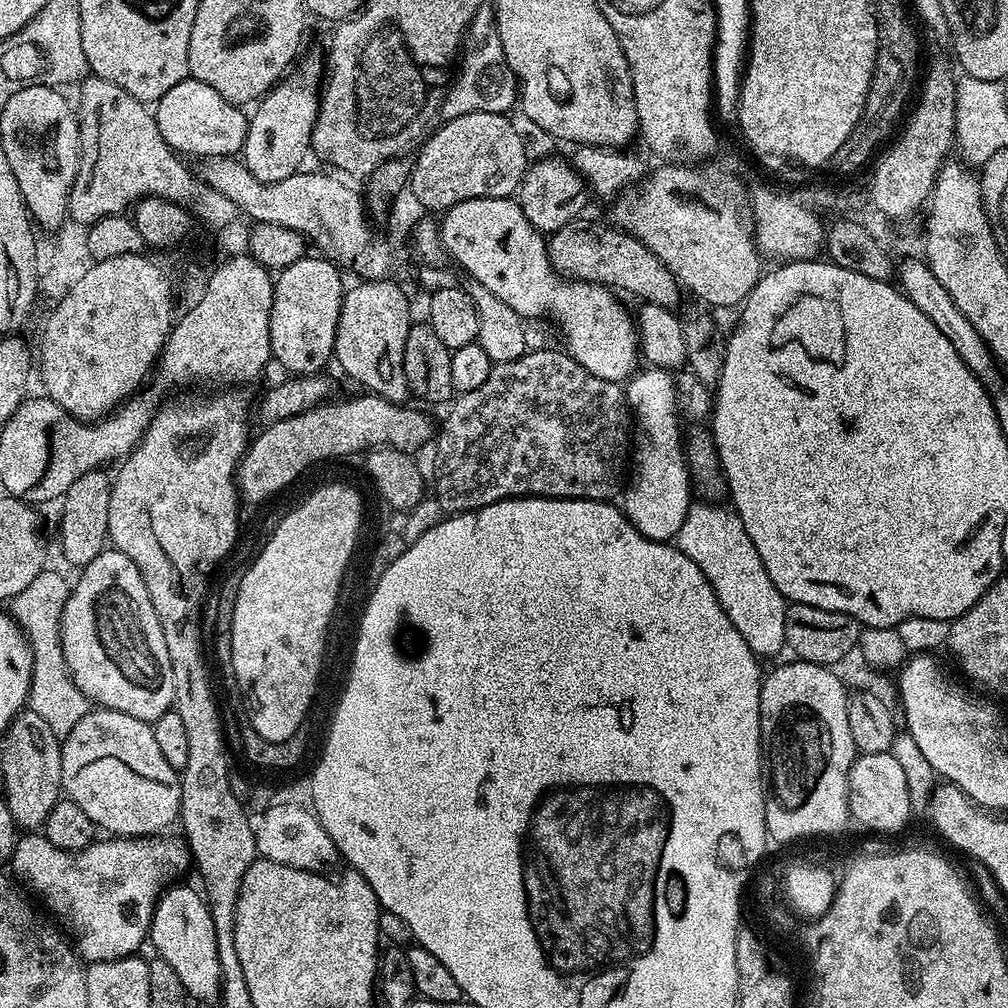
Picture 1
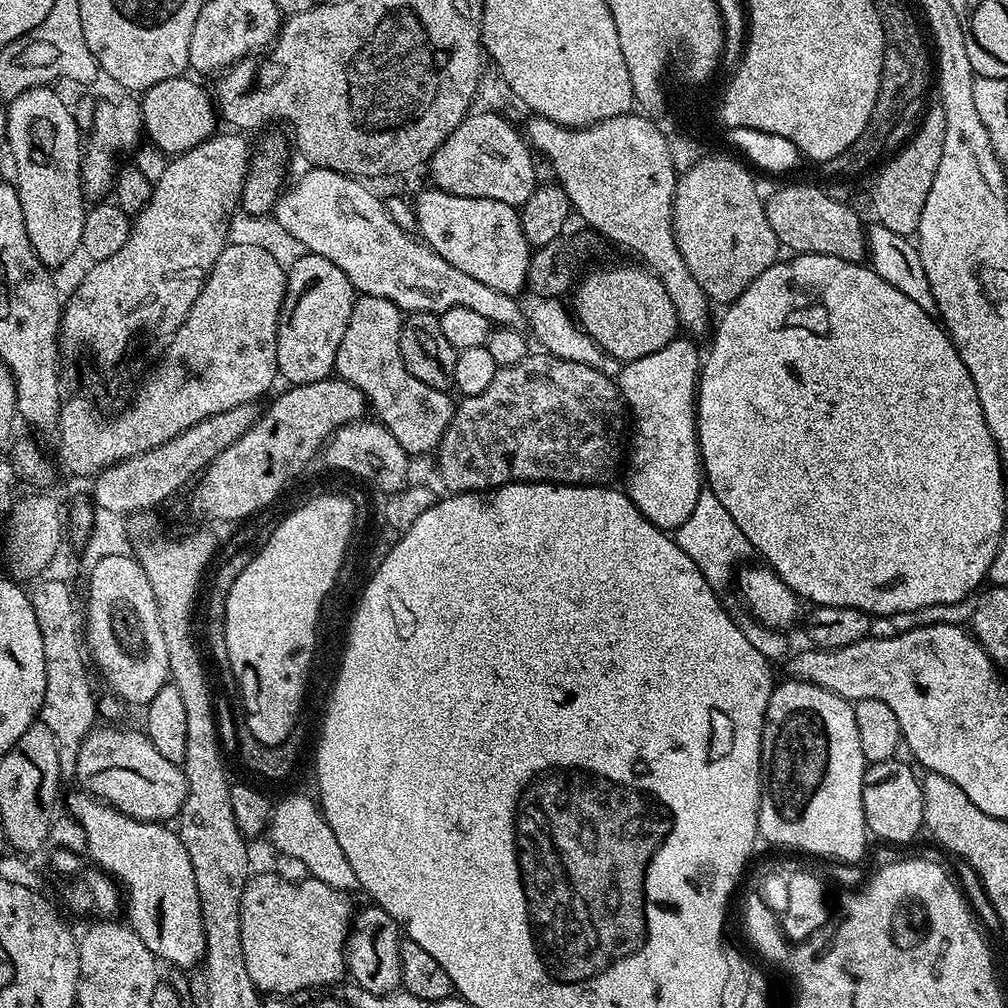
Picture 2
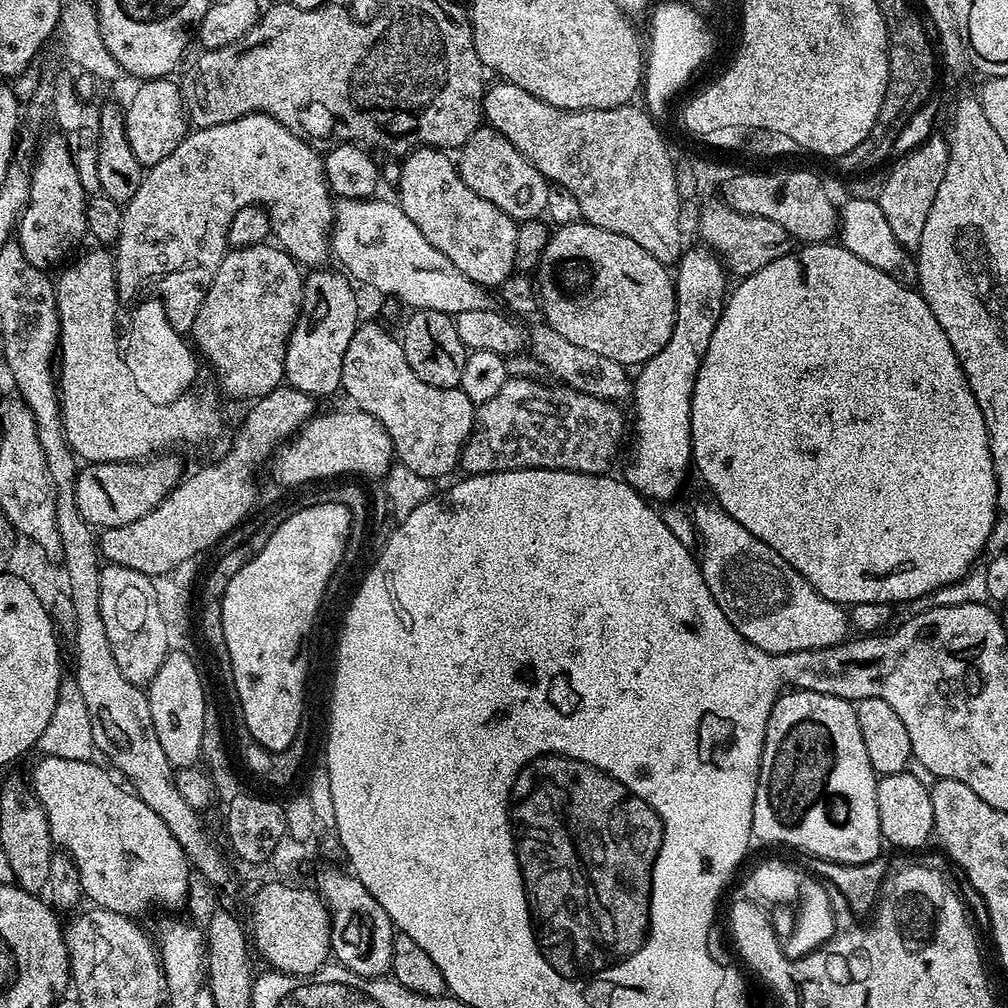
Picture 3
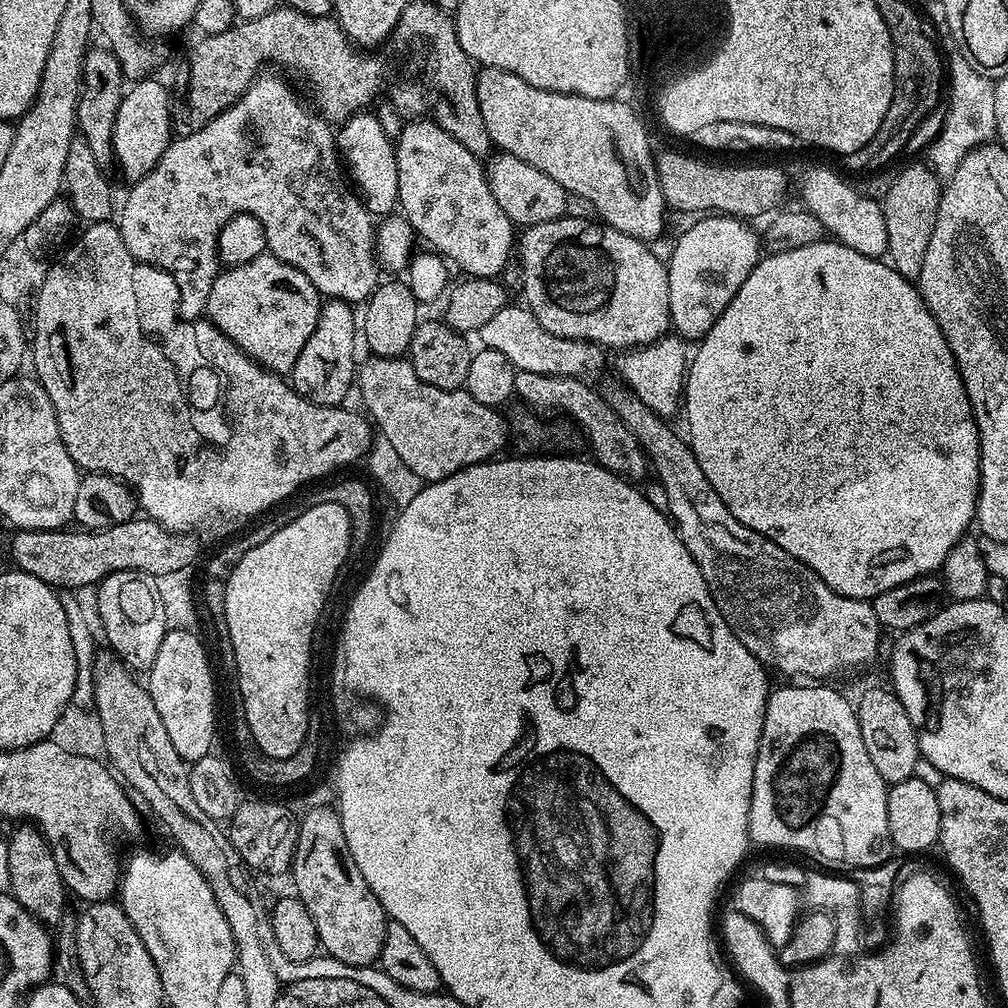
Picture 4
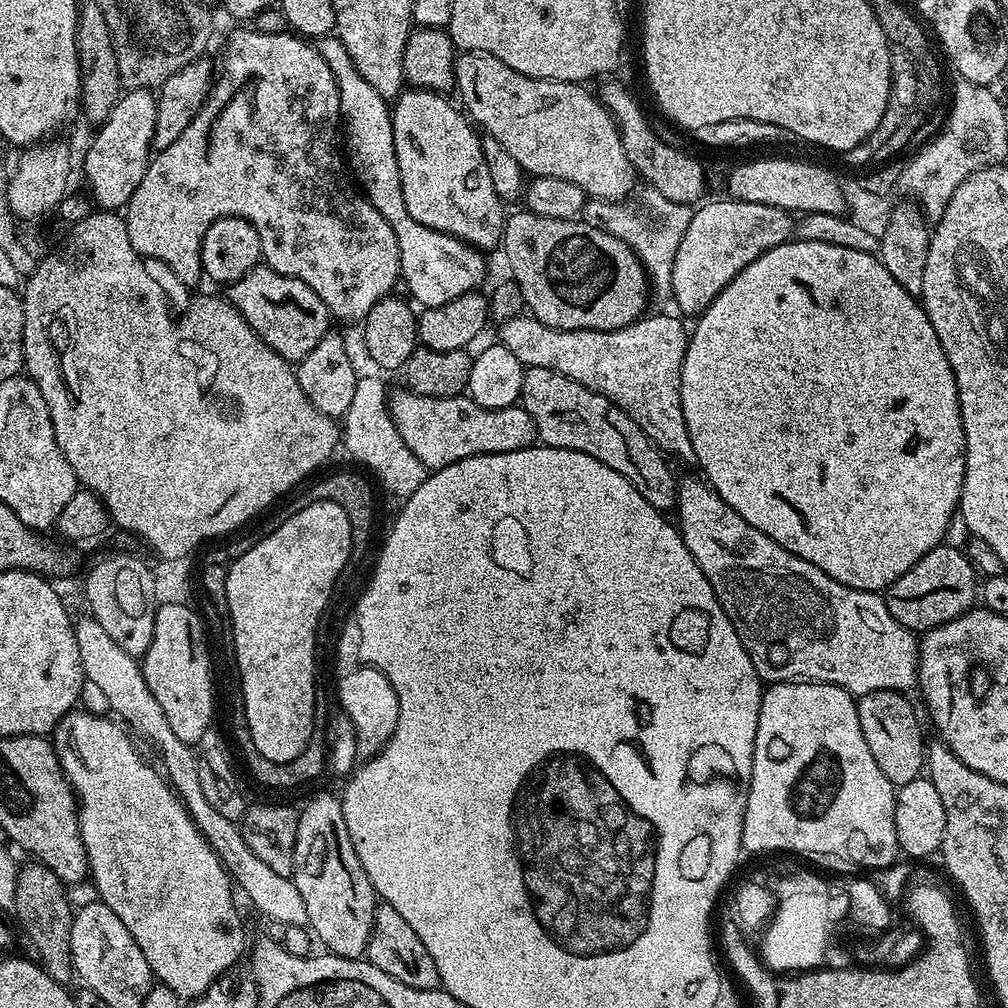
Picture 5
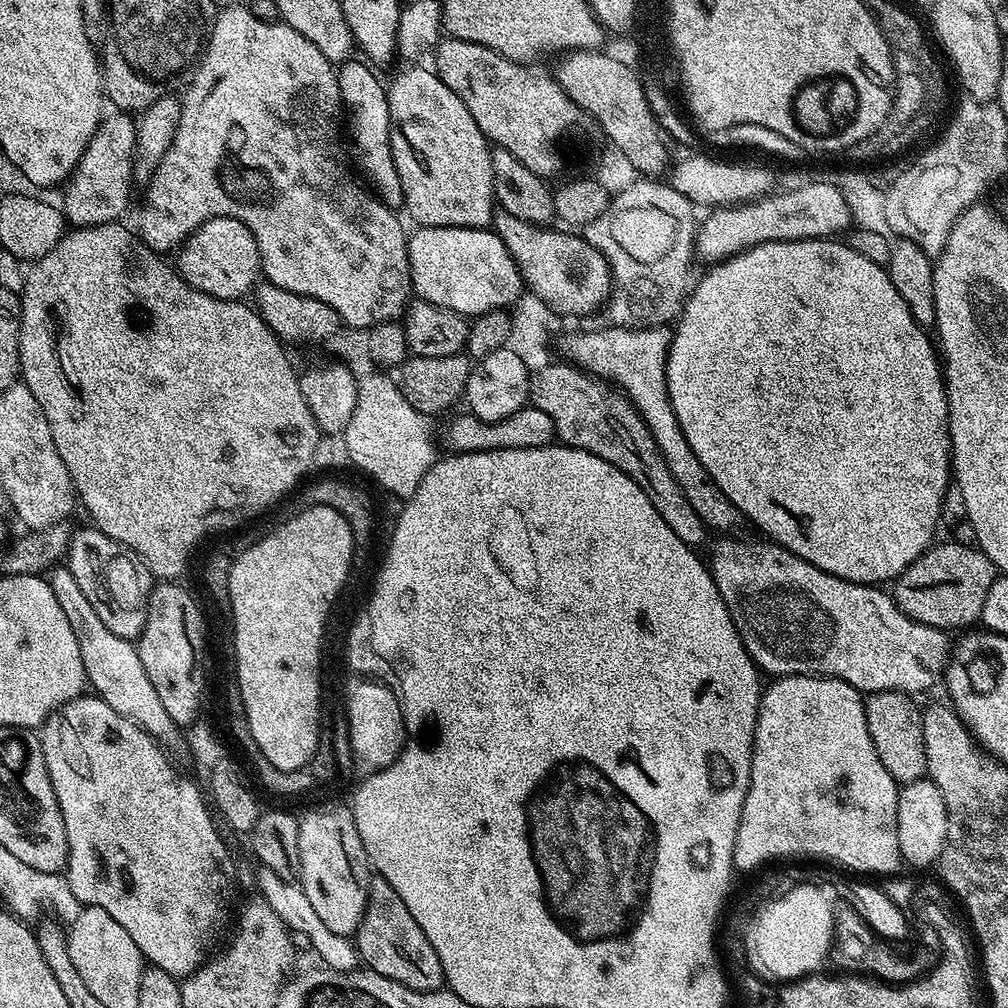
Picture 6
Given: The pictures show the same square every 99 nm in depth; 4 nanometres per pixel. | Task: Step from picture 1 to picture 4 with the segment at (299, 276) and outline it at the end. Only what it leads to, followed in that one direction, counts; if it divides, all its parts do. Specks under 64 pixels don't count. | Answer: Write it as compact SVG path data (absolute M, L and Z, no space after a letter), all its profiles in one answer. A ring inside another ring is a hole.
M325 299L320 305L318 324L314 326L306 346L302 346L302 354L298 354L298 362L294 362L294 370L290 374L290 383L296 393L310 402L335 408L345 403L344 399L351 388L353 391L358 365L354 360L352 311L353 305L347 304L345 300Z

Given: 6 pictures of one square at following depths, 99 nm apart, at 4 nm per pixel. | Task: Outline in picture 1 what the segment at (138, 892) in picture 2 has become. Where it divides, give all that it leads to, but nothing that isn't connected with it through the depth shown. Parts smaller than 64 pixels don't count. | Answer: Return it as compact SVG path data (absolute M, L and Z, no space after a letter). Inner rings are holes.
M169 886L160 894L156 909L152 915L152 924L148 927L150 944L156 947L155 955L164 960L178 974L185 992L193 1001L215 1005L220 999L220 967L218 966L218 940L214 938L214 918L208 909L208 901L199 891L192 888Z

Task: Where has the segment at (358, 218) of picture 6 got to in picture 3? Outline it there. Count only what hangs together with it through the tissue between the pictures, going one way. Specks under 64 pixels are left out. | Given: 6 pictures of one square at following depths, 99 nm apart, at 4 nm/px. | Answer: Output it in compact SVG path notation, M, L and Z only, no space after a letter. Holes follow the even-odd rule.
M251 112L222 126L189 131L162 162L145 171L138 194L122 208L121 230L114 243L117 293L121 297L132 296L135 292L155 294L164 303L170 326L181 334L191 333L194 318L198 318L198 310L202 310L202 302L229 247L230 222L234 222L238 210L251 204L267 211L275 243L297 264L320 266L324 259L329 259L334 193L328 187L323 155L272 116Z

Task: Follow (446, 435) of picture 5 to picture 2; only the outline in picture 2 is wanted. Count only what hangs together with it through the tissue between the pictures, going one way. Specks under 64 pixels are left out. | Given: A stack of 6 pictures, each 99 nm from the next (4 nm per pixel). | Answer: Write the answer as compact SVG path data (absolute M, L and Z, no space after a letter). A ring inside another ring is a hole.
M357 295L355 304L352 305L350 322L346 326L346 334L342 334L342 346L338 346L336 355L335 375L339 379L350 382L362 390L364 399L368 401L371 411L377 412L379 423L398 438L398 446L408 452L409 457L416 458L423 452L435 453L440 445L440 440L446 434L451 424L454 400L448 392L438 390L434 386L426 386L426 382L418 382L414 374L406 370L402 362L400 349L400 325L402 323L402 309L394 302L377 296Z

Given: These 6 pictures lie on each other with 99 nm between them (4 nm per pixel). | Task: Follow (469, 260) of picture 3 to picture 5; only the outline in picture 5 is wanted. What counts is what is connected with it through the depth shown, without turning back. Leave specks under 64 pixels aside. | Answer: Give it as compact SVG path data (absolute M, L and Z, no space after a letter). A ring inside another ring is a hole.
M409 87L391 105L394 150L398 154L398 170L402 178L402 198L414 222L422 222L422 226L430 226L465 240L473 248L489 250L504 239L506 204L494 190L494 182L490 182L490 166L480 145L481 133L474 127L473 121L448 99L447 95L429 92L426 88Z

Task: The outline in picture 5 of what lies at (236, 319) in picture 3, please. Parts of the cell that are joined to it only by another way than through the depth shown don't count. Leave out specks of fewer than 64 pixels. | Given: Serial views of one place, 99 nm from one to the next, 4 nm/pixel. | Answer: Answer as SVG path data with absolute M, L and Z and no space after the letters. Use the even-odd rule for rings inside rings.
M257 266L249 270L245 276L227 285L226 298L246 318L253 328L275 350L281 358L289 362L299 362L322 342L322 338L330 331L330 313L326 302L306 286L306 282L298 282L298 278L290 278L286 274L278 274L274 266Z

